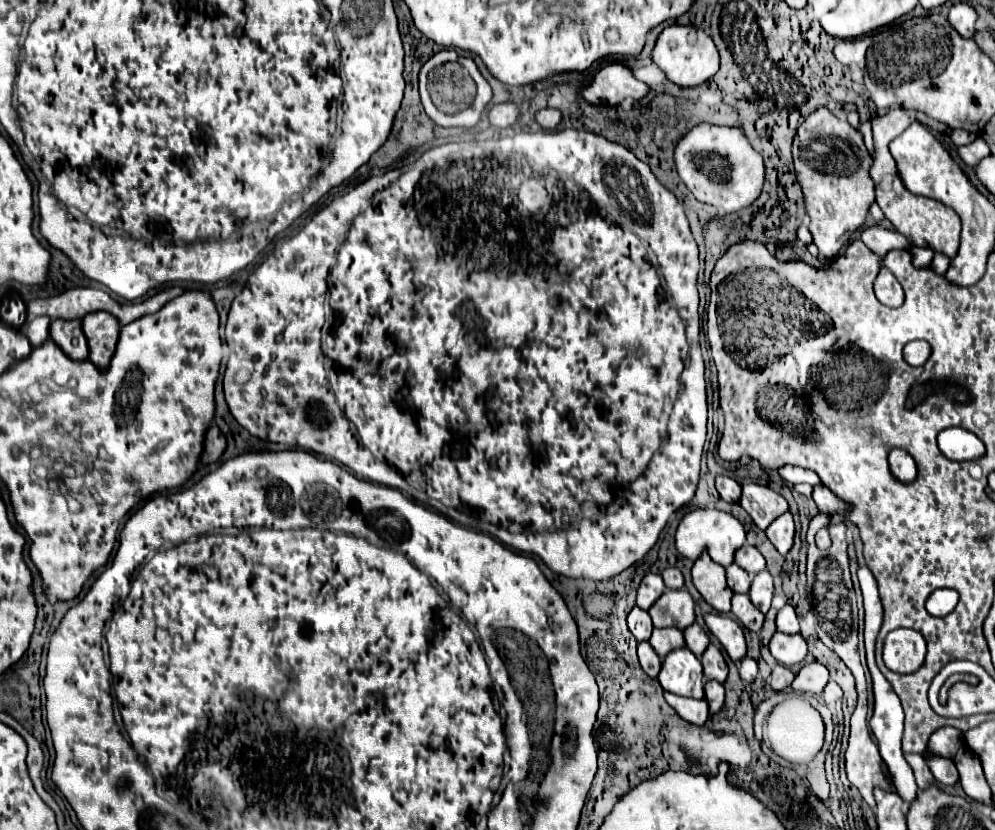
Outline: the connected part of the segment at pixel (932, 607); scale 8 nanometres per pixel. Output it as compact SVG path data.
M942 588L935 590L926 602L926 610L930 616L944 617L948 615L959 600L959 594L955 590Z

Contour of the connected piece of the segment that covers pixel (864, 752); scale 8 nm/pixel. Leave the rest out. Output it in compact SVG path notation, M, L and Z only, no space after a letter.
M858 672L856 676L856 690L858 690L858 706L852 714L852 720L850 720L850 738L848 738L848 748L846 748L846 774L848 774L848 780L852 786L856 786L858 790L861 788L861 793L866 793L866 796L862 796L866 803L871 807L874 807L874 795L873 790L875 787L879 787L885 791L894 790L892 786L892 780L890 780L890 772L884 764L878 750L877 743L872 738L872 732L868 728L868 720L866 720L866 714L868 714L868 706L866 706L866 680L864 680L864 674Z

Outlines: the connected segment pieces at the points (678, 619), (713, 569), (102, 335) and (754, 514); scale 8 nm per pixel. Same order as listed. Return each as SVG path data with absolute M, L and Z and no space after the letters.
M666 590L648 610L654 628L668 628L674 626L678 630L688 628L694 622L694 600L692 596L682 590Z
M702 554L694 562L692 582L714 610L722 614L730 612L730 600L734 592L726 584L726 568L722 568L718 562L712 562L708 554Z
M92 312L82 318L82 330L86 334L88 348L90 348L88 358L98 368L106 368L118 342L120 322L108 312Z
M742 484L740 506L750 514L754 524L762 530L766 530L776 516L788 510L788 502L778 492L758 484Z

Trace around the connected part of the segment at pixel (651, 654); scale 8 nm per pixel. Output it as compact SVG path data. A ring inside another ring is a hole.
M640 642L638 644L638 658L640 658L640 664L644 668L644 672L652 678L658 676L660 672L660 666L662 666L662 660L656 656L656 652L650 648L648 642Z

